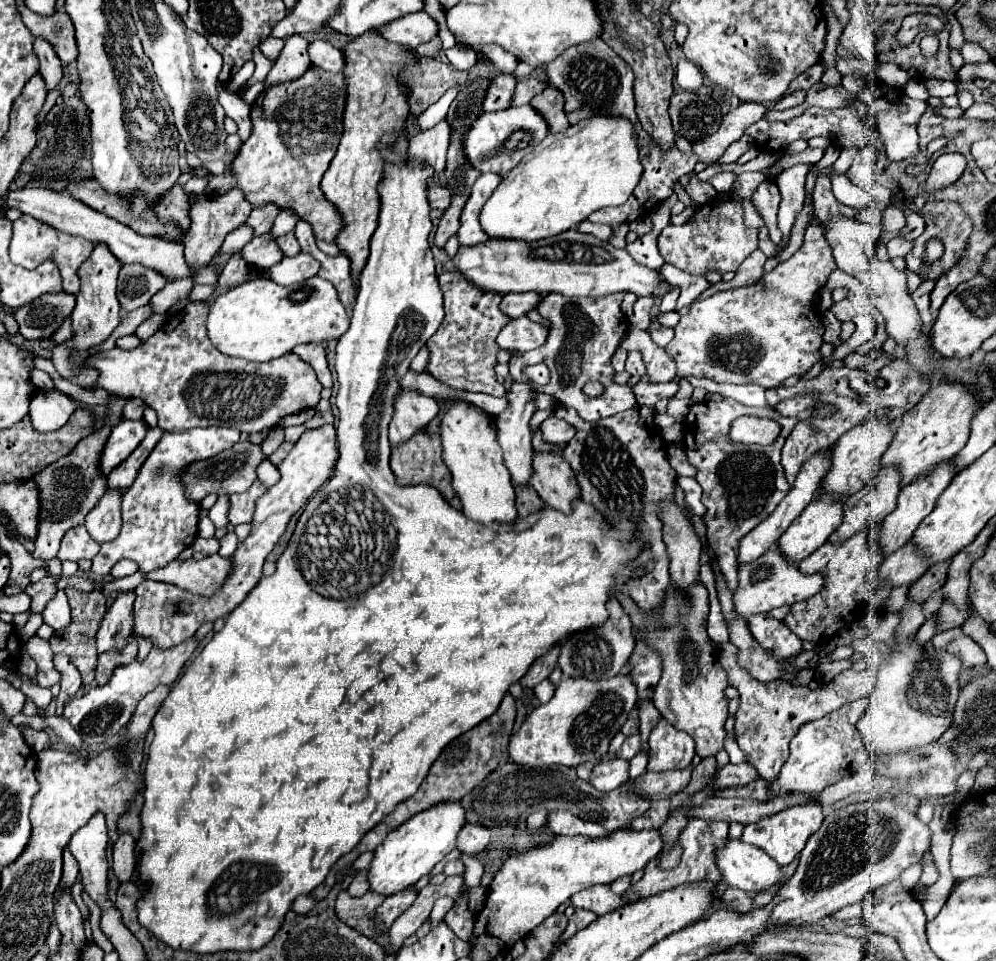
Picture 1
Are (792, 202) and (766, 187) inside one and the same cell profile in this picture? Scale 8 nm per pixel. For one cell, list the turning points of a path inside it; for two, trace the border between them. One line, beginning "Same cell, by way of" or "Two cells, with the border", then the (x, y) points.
Two cells, with the border (776, 181), (778, 184), (779, 191), (782, 195), (782, 199), (779, 203), (778, 208), (778, 228), (780, 229), (781, 238), (777, 242)

